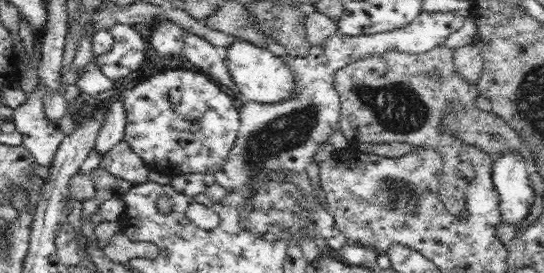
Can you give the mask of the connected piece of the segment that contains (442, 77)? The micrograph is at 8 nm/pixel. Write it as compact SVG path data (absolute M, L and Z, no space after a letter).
M444 45L419 54L388 50L385 54L372 54L368 58L358 58L354 62L347 62L344 67L336 70L334 89L338 93L341 110L339 128L350 142L391 143L406 142L414 147L432 147L439 150L442 157L441 180L439 184L439 200L445 210L456 219L468 216L466 209L466 194L475 175L470 157L470 145L462 138L442 131L442 114L451 106L453 110L470 110L476 108L479 97L477 85L466 81L463 75L456 71L453 49Z

